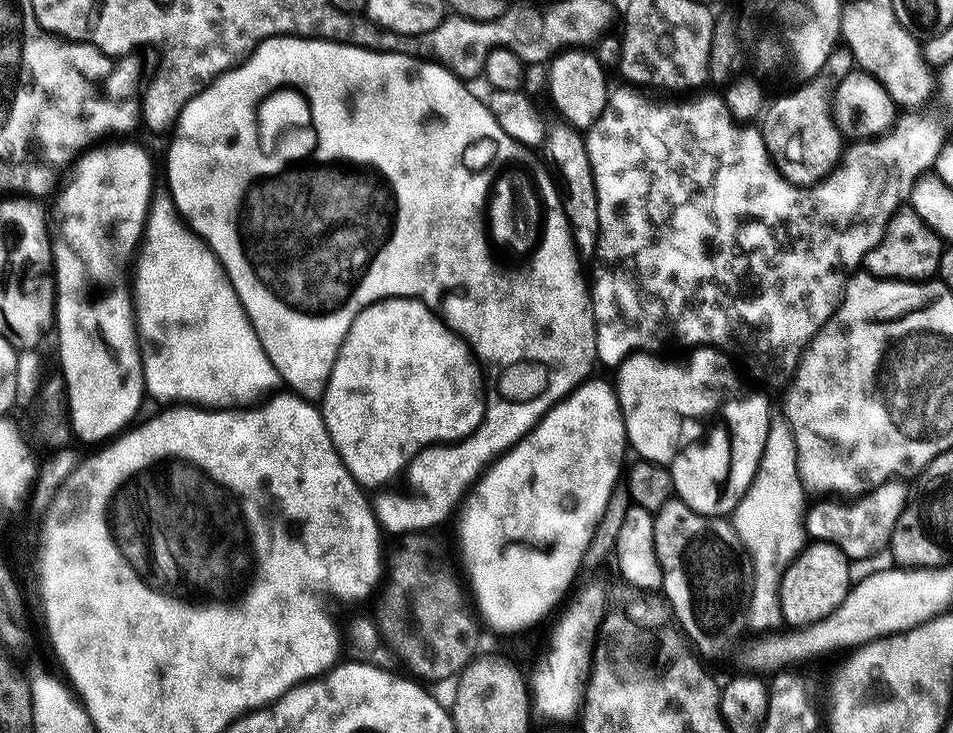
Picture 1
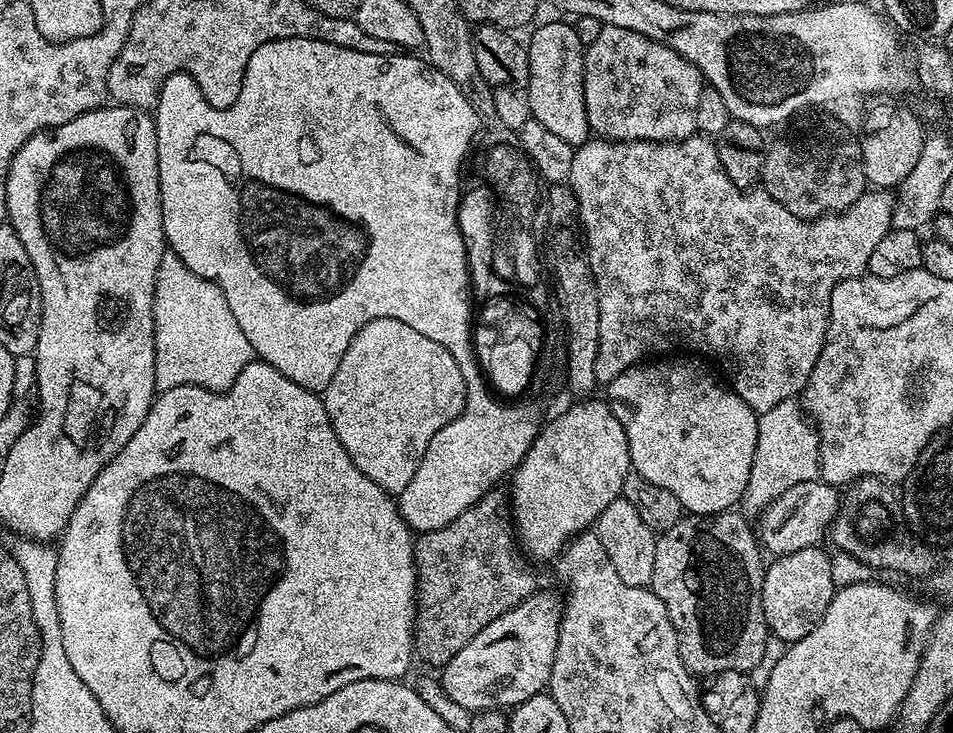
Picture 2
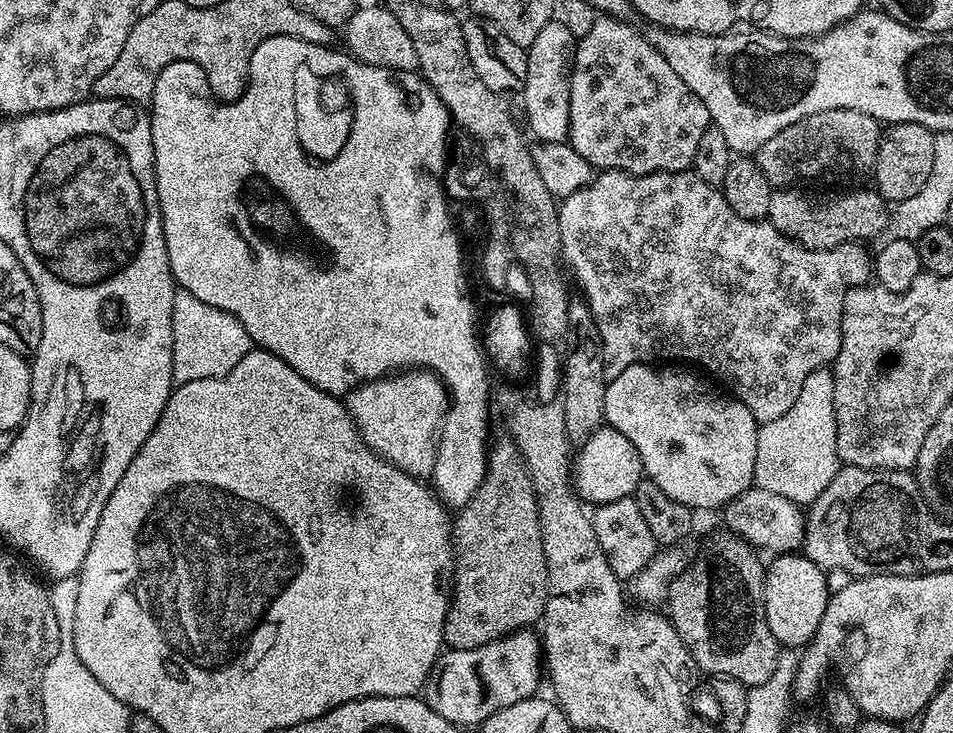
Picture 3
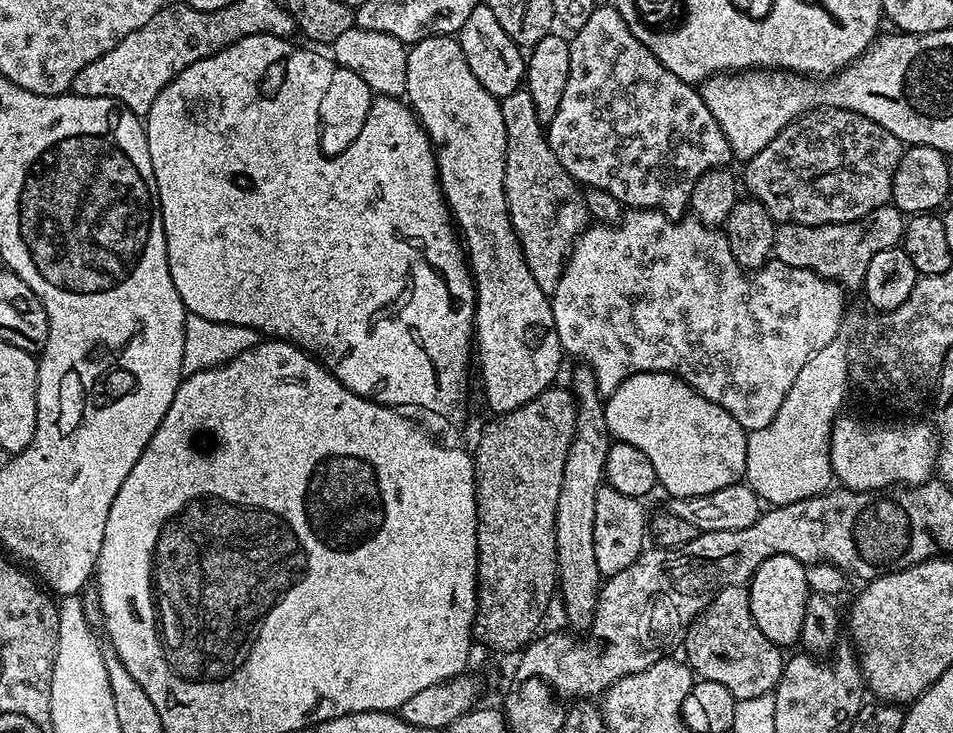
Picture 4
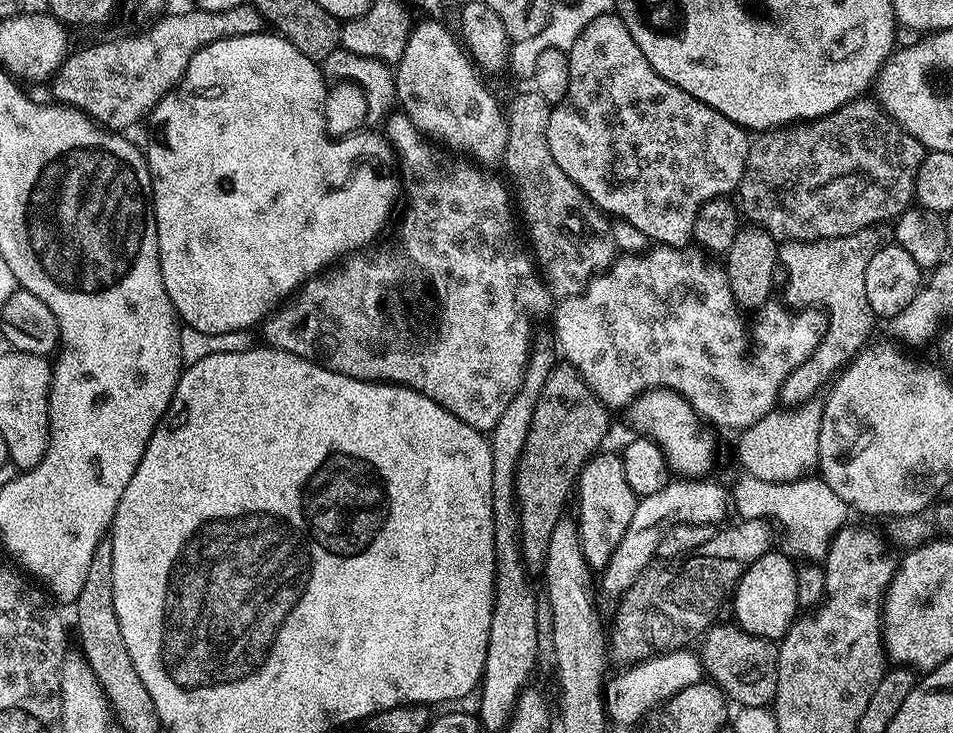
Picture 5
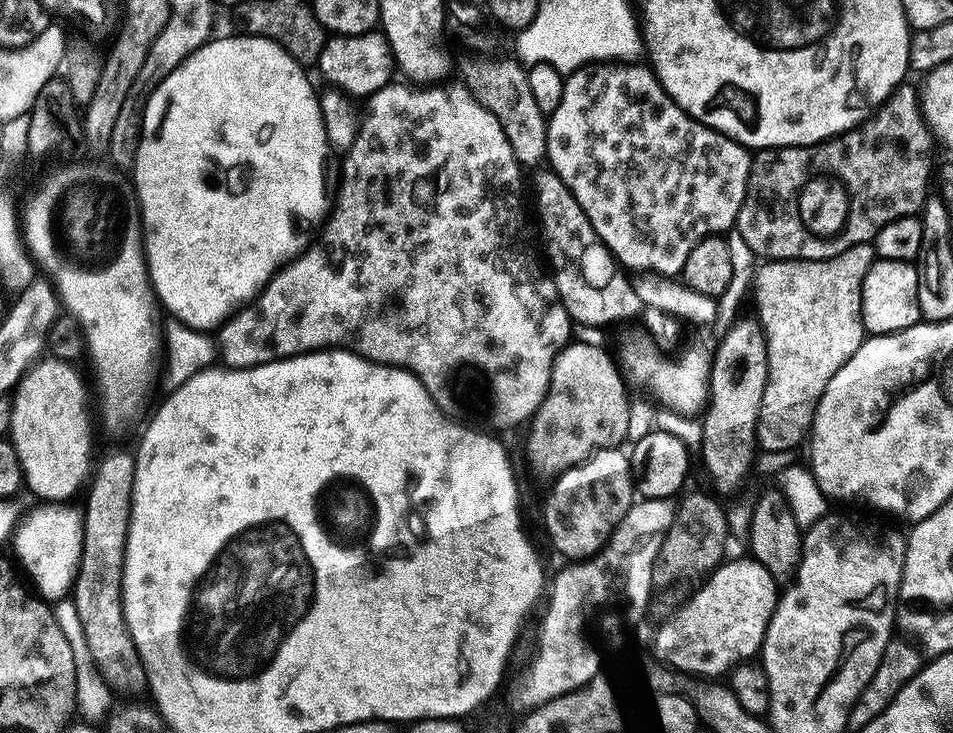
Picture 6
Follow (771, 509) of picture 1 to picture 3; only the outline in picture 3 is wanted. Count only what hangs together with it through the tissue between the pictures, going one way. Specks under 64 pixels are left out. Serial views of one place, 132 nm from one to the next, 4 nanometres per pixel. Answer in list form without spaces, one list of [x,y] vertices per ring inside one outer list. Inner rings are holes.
[[[817,370],[799,385],[796,401],[786,414],[759,425],[756,433],[756,461],[752,475],[755,487],[782,494],[788,500],[817,500],[830,486],[842,465],[836,453],[836,411],[832,401],[834,383],[827,371]]]

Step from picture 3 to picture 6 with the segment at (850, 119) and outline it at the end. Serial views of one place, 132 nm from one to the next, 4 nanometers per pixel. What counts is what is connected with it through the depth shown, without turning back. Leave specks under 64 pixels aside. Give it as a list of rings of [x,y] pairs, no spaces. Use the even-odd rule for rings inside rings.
[[[908,82],[873,111],[867,120],[849,132],[830,136],[821,144],[803,144],[789,148],[761,148],[752,156],[746,182],[746,198],[734,225],[742,234],[753,257],[778,260],[826,260],[842,254],[858,243],[875,241],[876,236],[894,218],[914,216],[923,209],[929,195],[928,179],[933,179],[931,128],[920,111],[920,99]]]

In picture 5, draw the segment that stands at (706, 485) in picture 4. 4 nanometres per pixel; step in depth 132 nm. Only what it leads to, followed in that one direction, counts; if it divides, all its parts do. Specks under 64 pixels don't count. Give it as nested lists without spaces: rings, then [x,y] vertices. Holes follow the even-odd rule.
[[[653,389],[645,392],[629,405],[626,415],[631,426],[639,435],[649,438],[664,452],[664,457],[671,467],[682,466],[687,477],[694,478],[706,474],[714,458],[711,440],[701,432],[699,417],[687,400],[677,392],[668,389]]]

